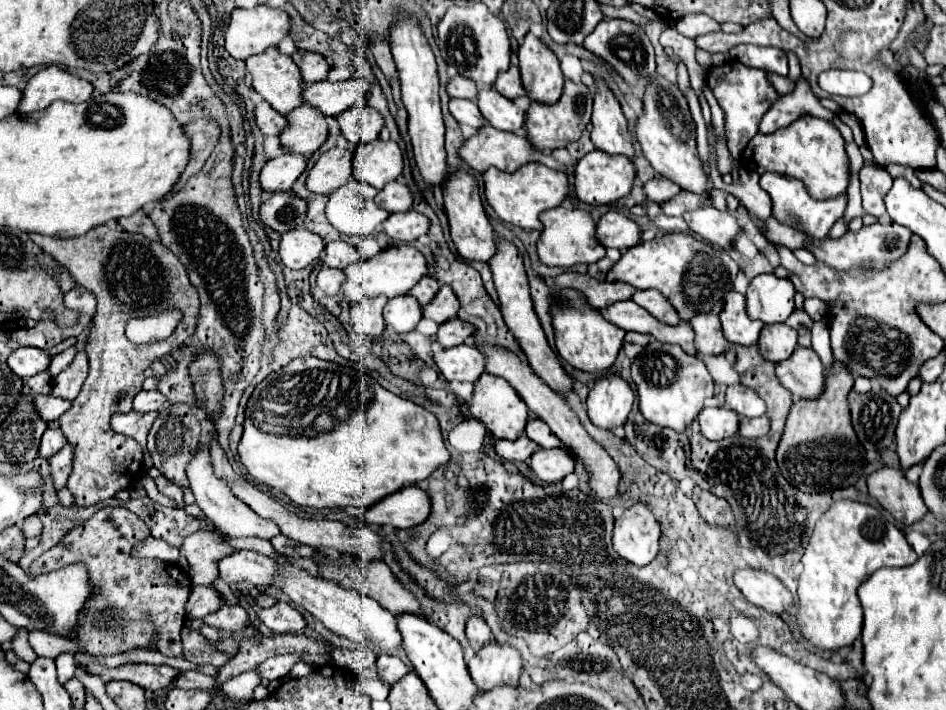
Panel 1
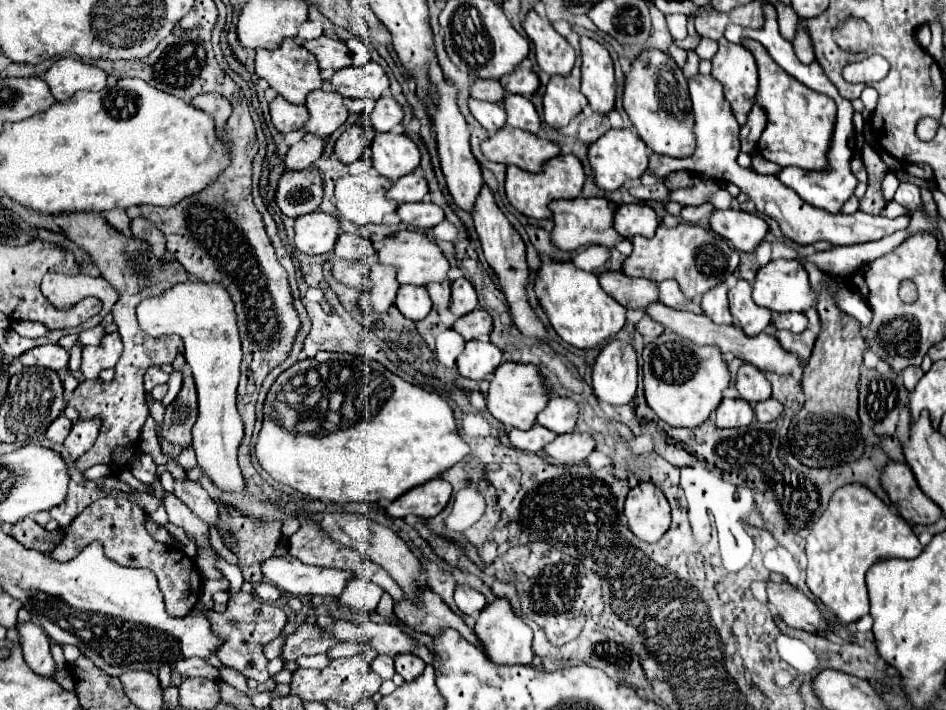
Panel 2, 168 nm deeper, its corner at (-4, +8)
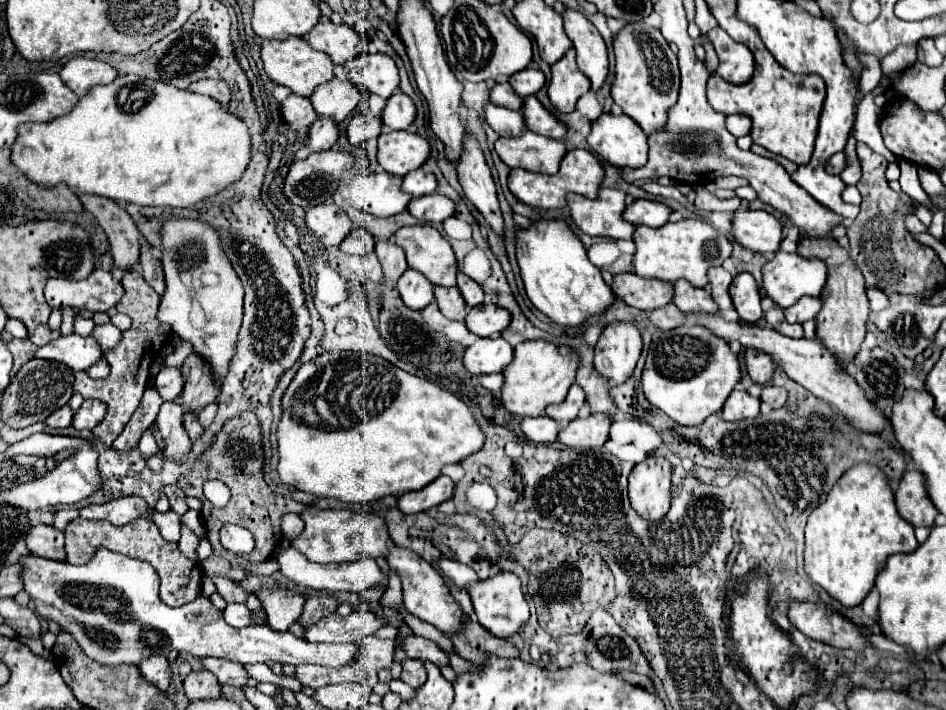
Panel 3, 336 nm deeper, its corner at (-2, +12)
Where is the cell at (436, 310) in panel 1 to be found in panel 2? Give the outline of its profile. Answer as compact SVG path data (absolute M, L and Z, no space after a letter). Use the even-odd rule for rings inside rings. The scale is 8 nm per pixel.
M466 278L454 280L452 282L452 304L450 304L452 314L464 316L476 308L478 308L478 298L476 298L476 290L472 282Z

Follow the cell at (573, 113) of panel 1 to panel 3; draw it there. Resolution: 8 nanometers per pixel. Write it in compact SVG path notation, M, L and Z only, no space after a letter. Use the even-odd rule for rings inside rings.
M568 52L552 66L548 98L556 112L568 114L576 108L578 98L590 90L588 78L576 68L576 52Z

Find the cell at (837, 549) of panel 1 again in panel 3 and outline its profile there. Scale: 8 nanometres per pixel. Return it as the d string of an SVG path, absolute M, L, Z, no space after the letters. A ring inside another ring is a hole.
M870 464L852 466L826 500L810 514L805 528L804 572L846 608L862 604L876 572L890 554L918 548L914 528L898 514L886 476Z

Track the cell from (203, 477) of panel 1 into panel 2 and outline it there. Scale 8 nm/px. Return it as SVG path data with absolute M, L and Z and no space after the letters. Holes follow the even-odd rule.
M188 280L180 282L174 288L168 288L166 292L142 300L138 306L138 322L140 328L148 336L164 336L164 334L178 334L186 348L186 362L192 370L192 376L196 380L198 388L198 420L192 428L192 446L198 456L198 466L212 478L214 484L218 484L222 490L236 490L244 492L244 480L236 462L236 450L244 438L244 426L240 422L238 410L236 410L236 388L240 380L240 360L242 360L242 344L238 336L238 324L236 324L236 310L234 302L228 294L228 290L222 284L216 282L202 282L202 280Z

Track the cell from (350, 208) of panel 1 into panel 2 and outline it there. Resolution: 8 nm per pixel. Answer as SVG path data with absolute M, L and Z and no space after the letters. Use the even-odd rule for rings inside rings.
M374 168L366 170L364 174L358 174L358 176L344 176L344 178L340 178L336 182L334 204L336 204L342 218L346 218L346 220L350 220L350 222L354 222L358 226L368 224L368 222L380 224L384 214L394 212L398 208L398 202L386 198L386 192L390 190L390 186L392 186L392 180L380 176Z

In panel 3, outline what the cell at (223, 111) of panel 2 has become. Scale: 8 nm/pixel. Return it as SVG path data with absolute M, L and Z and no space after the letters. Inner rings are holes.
M198 80L192 82L190 88L196 94L204 94L204 96L212 96L222 108L228 108L230 102L230 88L224 80Z

